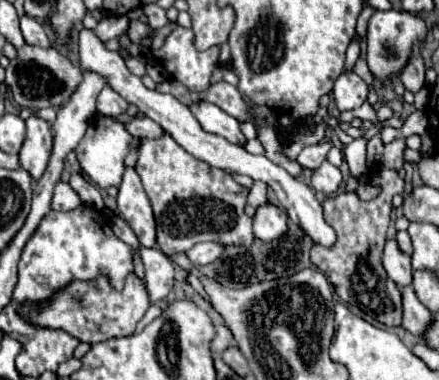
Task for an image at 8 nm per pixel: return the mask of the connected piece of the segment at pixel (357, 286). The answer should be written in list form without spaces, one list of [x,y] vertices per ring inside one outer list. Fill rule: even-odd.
[[[377,165],[371,175],[371,185],[381,187],[379,195],[371,201],[359,199],[357,193],[339,193],[335,197],[327,197],[323,205],[325,221],[335,229],[337,241],[333,247],[311,247],[311,263],[327,275],[333,283],[335,293],[349,305],[349,309],[363,317],[375,319],[385,327],[399,327],[403,317],[401,307],[401,293],[383,269],[381,255],[387,241],[387,227],[391,223],[391,199],[395,193],[403,193],[403,179],[397,175],[395,169],[387,169],[385,165]]]

